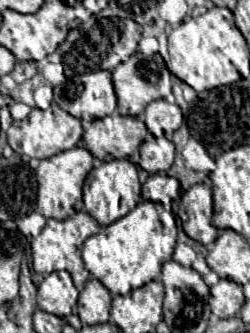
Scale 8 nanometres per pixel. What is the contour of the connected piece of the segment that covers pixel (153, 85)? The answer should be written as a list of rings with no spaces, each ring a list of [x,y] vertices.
[[[136,52],[126,62],[121,62],[110,71],[116,96],[118,96],[118,112],[122,116],[140,116],[144,108],[160,98],[168,98],[172,94],[170,90],[170,72],[162,60],[160,54],[144,56]]]

